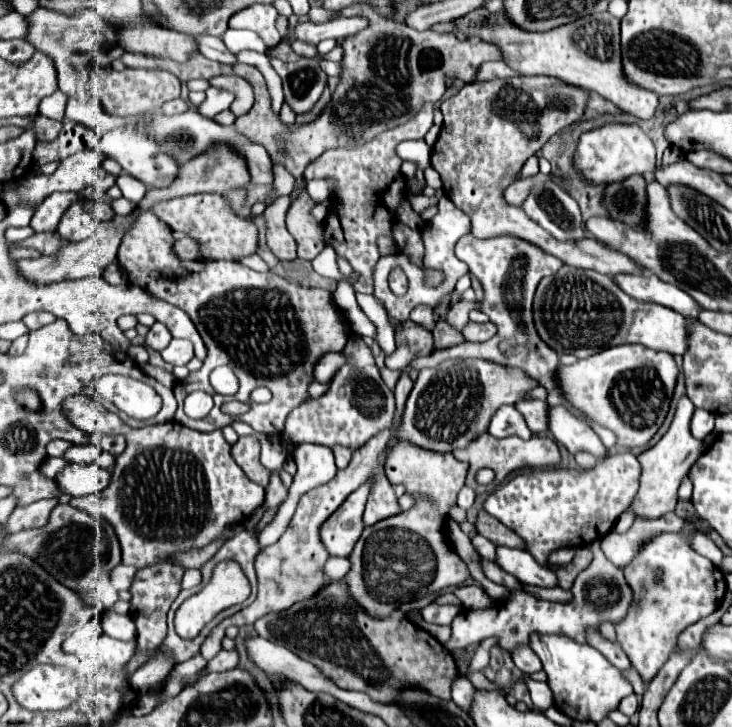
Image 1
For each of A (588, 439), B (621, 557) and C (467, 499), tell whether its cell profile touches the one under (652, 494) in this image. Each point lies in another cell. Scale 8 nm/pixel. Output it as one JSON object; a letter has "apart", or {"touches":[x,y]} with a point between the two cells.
{"A":"apart","B":{"touches":[654,517]},"C":"apart"}

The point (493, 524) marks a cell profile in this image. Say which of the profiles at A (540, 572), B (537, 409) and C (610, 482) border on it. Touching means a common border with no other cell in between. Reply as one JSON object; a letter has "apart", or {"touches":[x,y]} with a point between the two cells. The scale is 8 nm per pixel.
{"A":{"touches":[511,547]},"B":"apart","C":{"touches":[507,526]}}

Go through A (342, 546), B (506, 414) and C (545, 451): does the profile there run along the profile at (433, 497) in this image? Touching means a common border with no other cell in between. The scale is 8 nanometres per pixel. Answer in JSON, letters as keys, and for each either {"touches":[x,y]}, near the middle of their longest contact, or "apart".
{"A":{"touches":[356,542]},"B":"apart","C":{"touches":[463,462]}}

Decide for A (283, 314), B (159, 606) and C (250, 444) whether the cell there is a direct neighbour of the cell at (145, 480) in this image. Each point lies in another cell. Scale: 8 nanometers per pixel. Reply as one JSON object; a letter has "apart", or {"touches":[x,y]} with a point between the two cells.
{"A":{"touches":[194,428]},"B":{"touches":[154,564]},"C":{"touches":[243,470]}}

